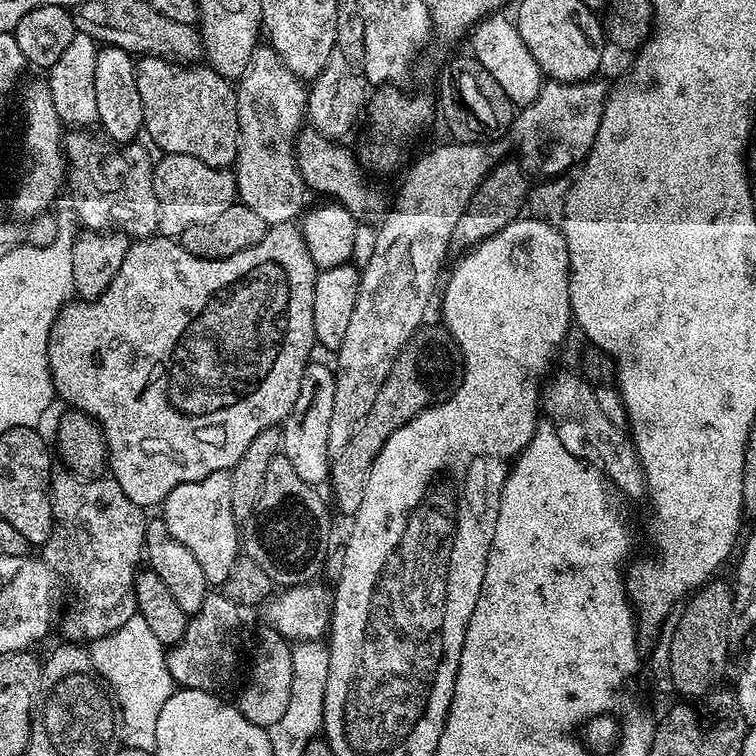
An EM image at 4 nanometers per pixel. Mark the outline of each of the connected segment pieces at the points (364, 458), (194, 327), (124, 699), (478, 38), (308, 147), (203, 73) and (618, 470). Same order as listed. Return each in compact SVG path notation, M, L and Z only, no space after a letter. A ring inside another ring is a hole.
M421 326L412 335L402 354L398 354L386 382L382 382L382 390L378 390L378 394L372 397L370 414L362 418L350 442L342 446L342 454L331 457L332 496L336 499L337 510L345 518L355 516L358 506L362 506L362 494L366 494L366 478L370 474L370 466L374 458L378 458L382 446L386 446L386 438L414 419L423 408L431 408L449 391L448 379L452 376L452 356L448 353L450 340L439 327L428 327Z
M295 223L273 224L262 242L246 250L238 250L238 254L230 254L230 258L221 260L198 258L175 239L163 234L137 239L129 243L128 253L126 258L122 258L122 267L114 276L114 282L110 282L108 289L98 299L76 298L61 308L48 335L48 361L55 395L59 399L61 396L65 405L77 408L99 422L104 431L104 442L108 445L107 467L111 479L122 486L122 494L126 494L130 502L148 510L151 504L163 505L174 486L198 482L215 472L228 472L236 465L238 458L246 454L246 446L250 446L250 442L254 442L262 430L283 425L285 418L291 414L294 402L298 402L304 372L313 359L312 348L317 347L314 334L314 286L318 265L315 255L310 251L309 241L306 236L304 241L303 234L296 227Z
M137 614L126 626L118 626L108 636L91 641L90 651L98 674L114 693L123 731L128 731L127 747L151 753L156 747L158 714L162 714L162 706L166 706L174 691L165 644L158 642L146 618Z
M504 14L485 16L477 22L475 28L471 29L471 36L471 55L475 56L478 62L482 62L482 66L486 66L490 74L494 74L498 86L502 86L506 98L510 98L514 106L523 106L538 98L546 77L540 71L538 62L534 62L534 54L526 50L526 42L522 42L522 34L518 34L515 23L509 17L507 20Z
M310 126L301 127L294 141L296 165L300 168L300 177L304 180L305 189L312 191L313 188L316 192L325 192L328 198L348 211L353 220L363 222L367 216L385 211L384 196L364 177L359 162L352 157L351 150L343 148L344 146L343 143L318 134L318 130Z
M144 54L136 60L136 85L138 94L142 94L144 107L143 131L161 149L161 153L190 154L206 166L231 169L236 162L240 131L238 130L238 106L236 89L225 78L219 76L213 68L207 66L189 66L184 62L169 62L159 55Z
M560 372L556 377L553 375L543 385L543 411L547 415L549 412L553 416L551 417L553 421L561 420L564 424L580 424L580 436L584 439L584 448L592 456L601 456L598 464L610 477L611 487L617 493L625 492L632 500L640 500L643 496L645 499L648 492L648 479L631 435L625 429L614 426L614 422L610 422L606 414L598 410L598 398L593 385L589 384L583 375L573 372Z

